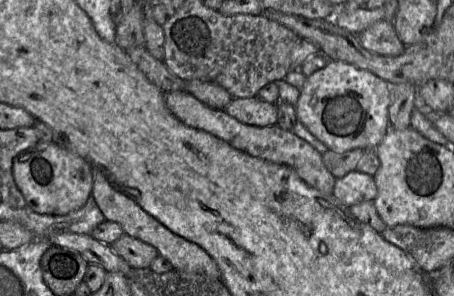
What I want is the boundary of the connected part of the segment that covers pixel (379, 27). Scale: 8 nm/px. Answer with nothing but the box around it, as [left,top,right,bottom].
[356,20,405,55]

